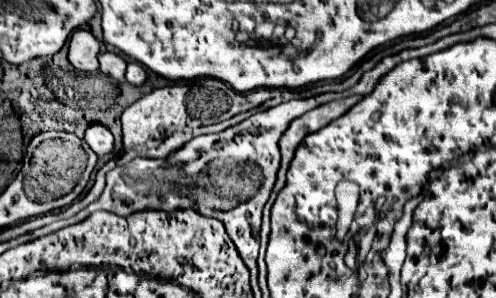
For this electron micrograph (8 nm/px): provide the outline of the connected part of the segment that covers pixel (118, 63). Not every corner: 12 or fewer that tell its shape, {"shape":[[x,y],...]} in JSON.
{"shape":[[110,51],[100,55],[100,71],[124,79],[126,61]]}

